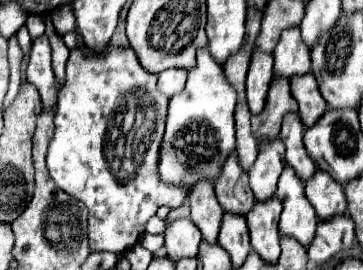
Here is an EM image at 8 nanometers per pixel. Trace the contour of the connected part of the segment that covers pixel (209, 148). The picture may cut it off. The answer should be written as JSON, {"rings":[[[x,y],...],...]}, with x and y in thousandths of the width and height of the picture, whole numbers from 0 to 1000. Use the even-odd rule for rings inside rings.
{"rings":[[[551,178],[540,193],[540,244],[518,259],[518,304],[507,333],[468,363],[452,548],[441,556],[446,667],[518,689],[534,689],[551,659],[573,659],[584,674],[595,667],[628,570],[650,556],[645,385],[650,341],[623,296],[612,237],[584,215],[573,178]]]}

